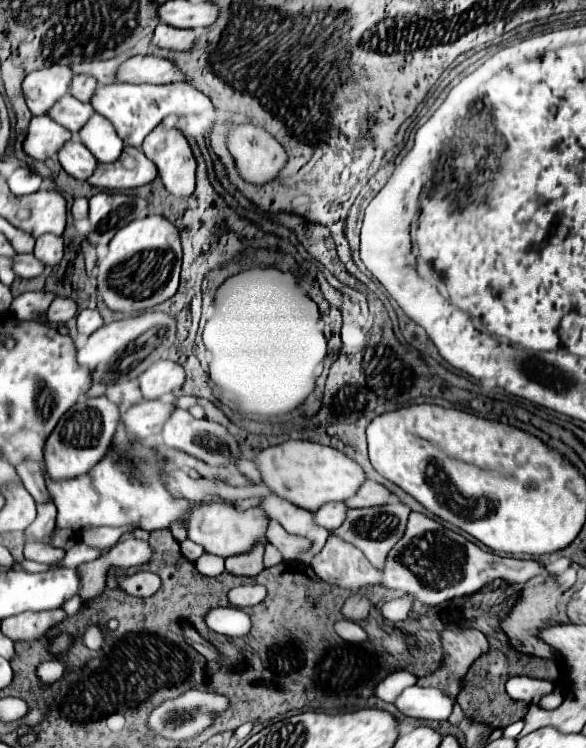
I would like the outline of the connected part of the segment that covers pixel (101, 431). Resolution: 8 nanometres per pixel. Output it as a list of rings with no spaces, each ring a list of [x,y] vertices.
[[[105,396],[85,398],[69,408],[51,436],[45,442],[45,464],[51,478],[75,478],[83,472],[89,472],[107,452],[115,428],[119,424],[119,408],[109,402]]]

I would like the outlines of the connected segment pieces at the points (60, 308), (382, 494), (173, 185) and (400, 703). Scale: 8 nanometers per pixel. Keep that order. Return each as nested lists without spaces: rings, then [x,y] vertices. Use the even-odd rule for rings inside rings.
[[[57,296],[51,304],[51,308],[47,310],[47,318],[51,324],[57,324],[57,322],[67,322],[71,320],[73,316],[77,314],[77,302],[71,300],[71,298],[61,298]]]
[[[367,480],[361,490],[347,500],[347,506],[351,508],[367,508],[367,506],[383,506],[383,504],[389,504],[389,502],[395,502],[397,498],[383,486],[383,484],[377,484],[377,482],[371,482]]]
[[[159,124],[147,136],[141,150],[151,162],[155,162],[159,176],[171,194],[179,198],[193,194],[197,160],[181,130]]]
[[[409,686],[397,696],[397,700],[393,704],[405,716],[429,718],[429,720],[447,720],[451,714],[451,708],[455,704],[455,698],[449,698],[439,688]]]

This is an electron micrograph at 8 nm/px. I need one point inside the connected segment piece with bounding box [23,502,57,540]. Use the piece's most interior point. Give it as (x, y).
(45, 524)

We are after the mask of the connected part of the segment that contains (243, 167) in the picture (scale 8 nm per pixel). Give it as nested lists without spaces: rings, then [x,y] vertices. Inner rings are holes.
[[[253,122],[231,128],[227,146],[241,176],[251,184],[265,184],[273,180],[287,162],[283,146],[267,130]]]

